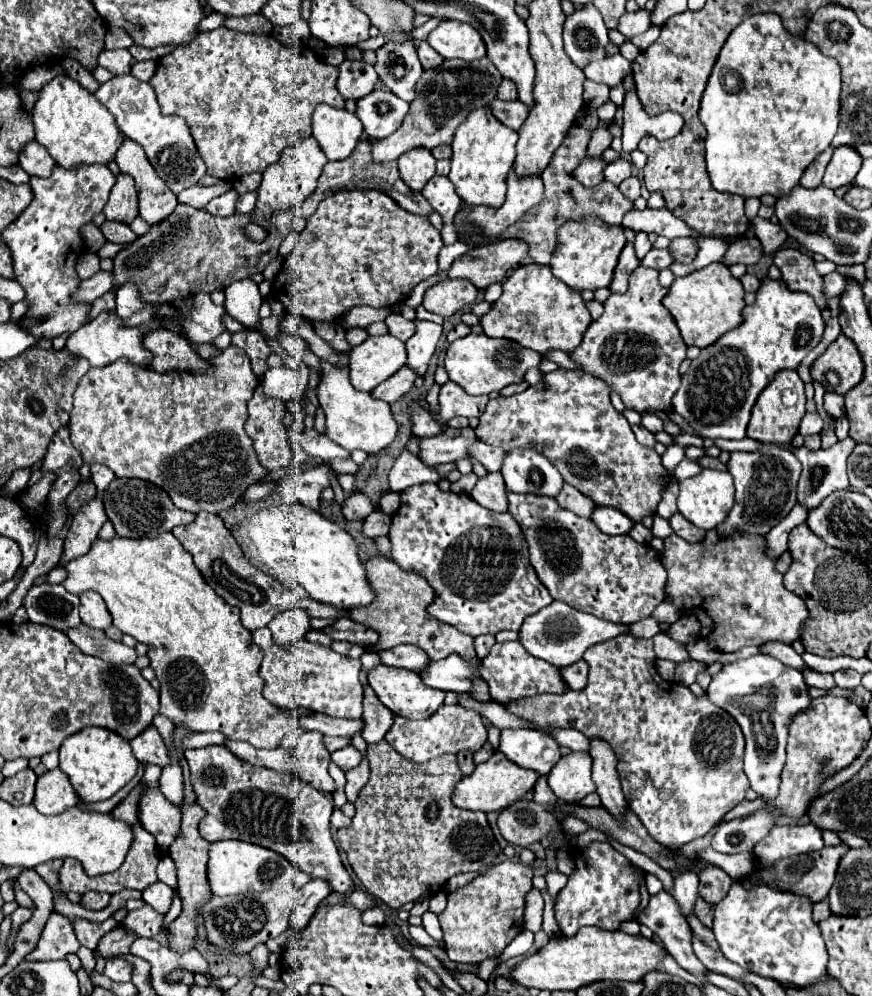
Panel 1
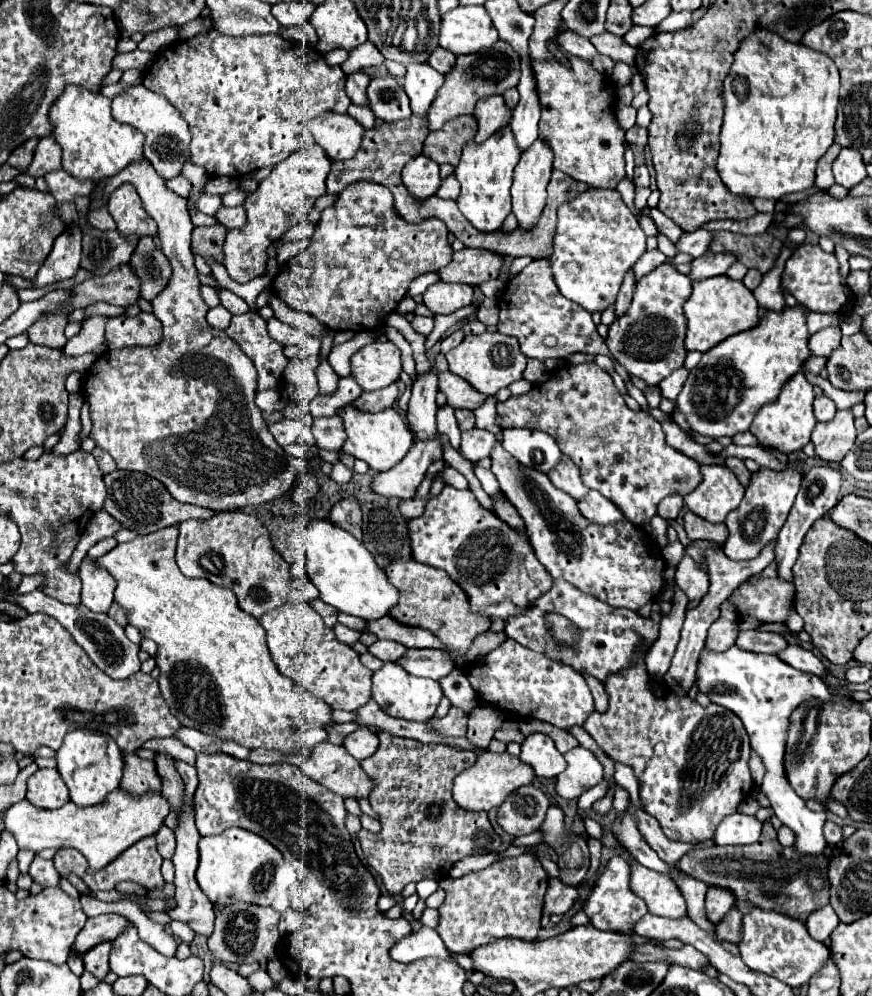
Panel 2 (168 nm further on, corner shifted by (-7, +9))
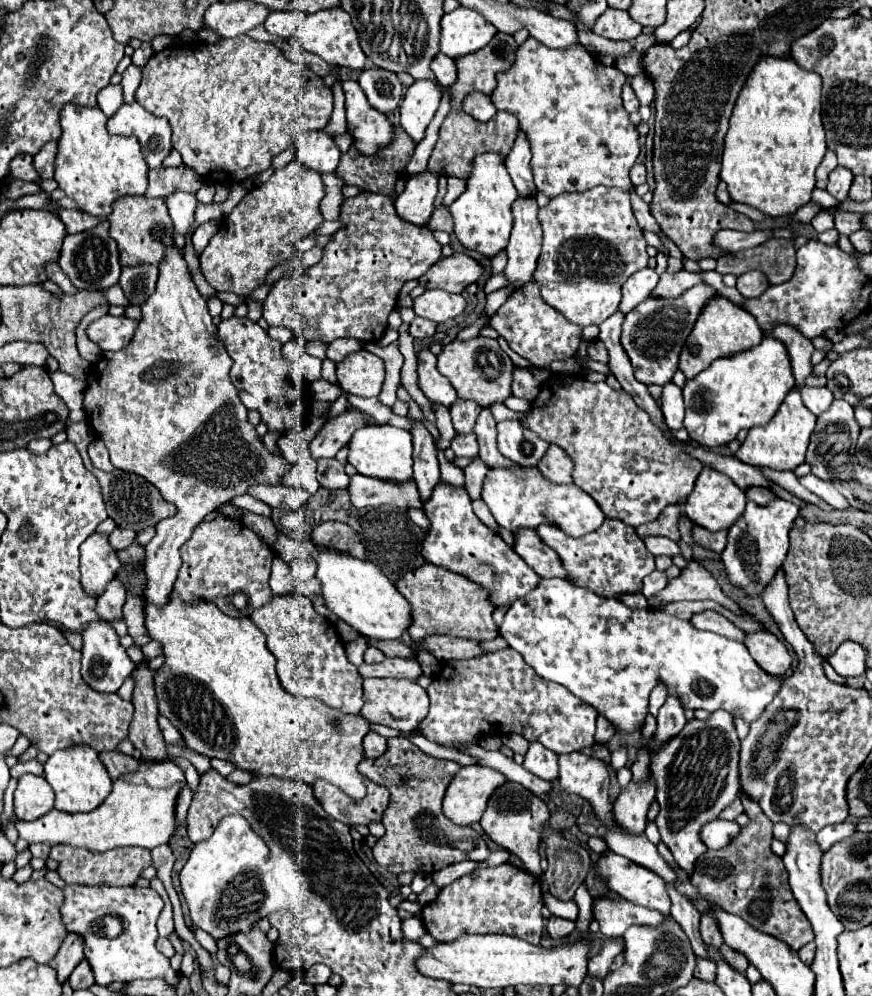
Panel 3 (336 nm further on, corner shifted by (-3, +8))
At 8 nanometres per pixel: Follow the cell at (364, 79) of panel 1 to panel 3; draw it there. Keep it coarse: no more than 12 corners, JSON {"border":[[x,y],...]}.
{"border":[[343,81],[347,129],[357,149],[377,153],[393,123],[357,81]]}

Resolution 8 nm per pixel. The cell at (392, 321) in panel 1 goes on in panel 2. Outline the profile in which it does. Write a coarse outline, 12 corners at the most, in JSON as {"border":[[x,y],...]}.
{"border":[[413,316],[415,332],[429,336],[433,330],[431,316]]}

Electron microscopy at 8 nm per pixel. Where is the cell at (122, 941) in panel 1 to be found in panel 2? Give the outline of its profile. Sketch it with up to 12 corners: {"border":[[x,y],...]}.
{"border":[[109,942],[83,956],[85,970],[97,980],[109,972]]}

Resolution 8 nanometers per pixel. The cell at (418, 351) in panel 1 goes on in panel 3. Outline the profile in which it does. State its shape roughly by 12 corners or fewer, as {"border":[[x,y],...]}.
{"border":[[423,421],[411,423],[413,477],[421,501],[439,483],[439,461]]}

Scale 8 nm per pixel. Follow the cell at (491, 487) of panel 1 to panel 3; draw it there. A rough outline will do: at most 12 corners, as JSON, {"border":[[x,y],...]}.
{"border":[[533,529],[515,531],[515,553],[543,579],[563,577]]}

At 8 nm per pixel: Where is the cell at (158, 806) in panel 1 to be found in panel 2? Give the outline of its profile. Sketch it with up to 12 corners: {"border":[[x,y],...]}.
{"border":[[123,754],[121,788],[143,794],[159,792],[153,760]]}

